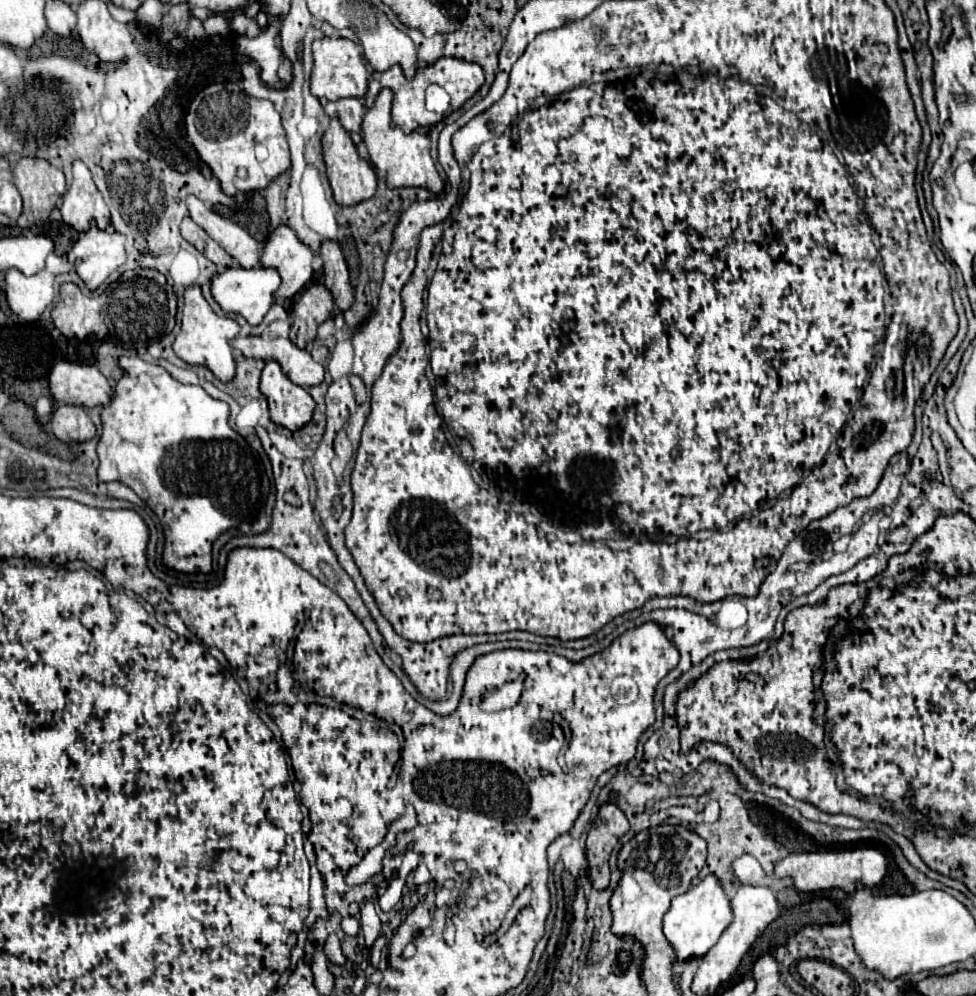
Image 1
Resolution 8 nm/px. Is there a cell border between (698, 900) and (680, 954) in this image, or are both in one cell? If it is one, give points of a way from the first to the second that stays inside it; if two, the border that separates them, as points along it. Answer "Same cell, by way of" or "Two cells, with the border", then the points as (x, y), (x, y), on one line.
Same cell, by way of (690, 927)

